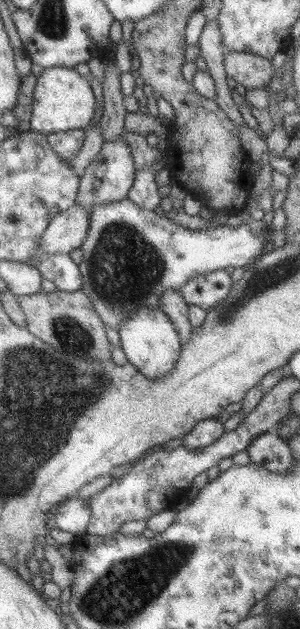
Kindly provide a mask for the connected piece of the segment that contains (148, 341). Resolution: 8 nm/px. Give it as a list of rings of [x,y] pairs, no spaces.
[[[137,309],[118,330],[120,348],[131,363],[145,378],[161,378],[173,370],[180,357],[181,344],[177,333],[165,314],[157,309]]]

